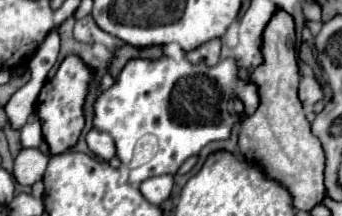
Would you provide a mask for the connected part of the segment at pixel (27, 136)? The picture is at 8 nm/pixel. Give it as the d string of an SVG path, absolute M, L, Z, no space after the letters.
M31 113L27 123L21 127L21 145L39 147L41 141L43 141L43 131L41 131L41 123L39 123L39 115Z

